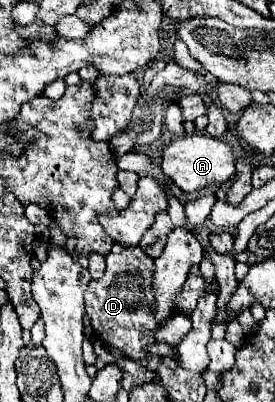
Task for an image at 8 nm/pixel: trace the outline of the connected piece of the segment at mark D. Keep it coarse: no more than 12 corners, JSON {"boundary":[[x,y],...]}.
{"boundary":[[114,245],[90,281],[96,339],[136,363],[160,329],[152,263]]}

